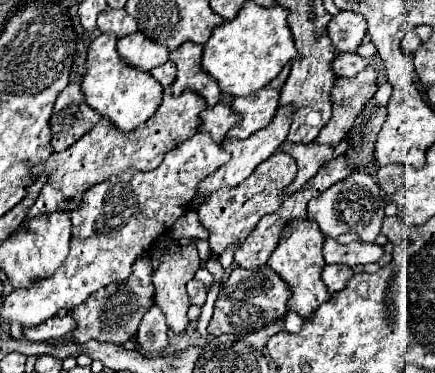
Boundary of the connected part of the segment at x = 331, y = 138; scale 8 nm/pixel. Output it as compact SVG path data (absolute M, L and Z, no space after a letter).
M365 68L353 78L337 78L331 90L333 116L321 128L321 132L313 142L335 148L353 126L355 116L361 112L361 108L373 98L375 90L377 90L375 68Z

